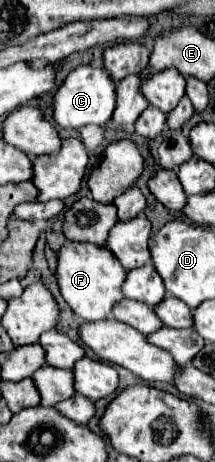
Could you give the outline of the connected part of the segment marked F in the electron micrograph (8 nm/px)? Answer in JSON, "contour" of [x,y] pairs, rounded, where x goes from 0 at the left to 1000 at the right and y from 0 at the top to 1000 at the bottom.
{"contour":[[[307,524],[270,545],[270,619],[298,649],[326,658],[353,684],[391,697],[484,693],[521,680],[521,667],[577,649],[567,615],[586,584],[549,571],[540,554],[493,537],[437,537],[437,528]]]}

